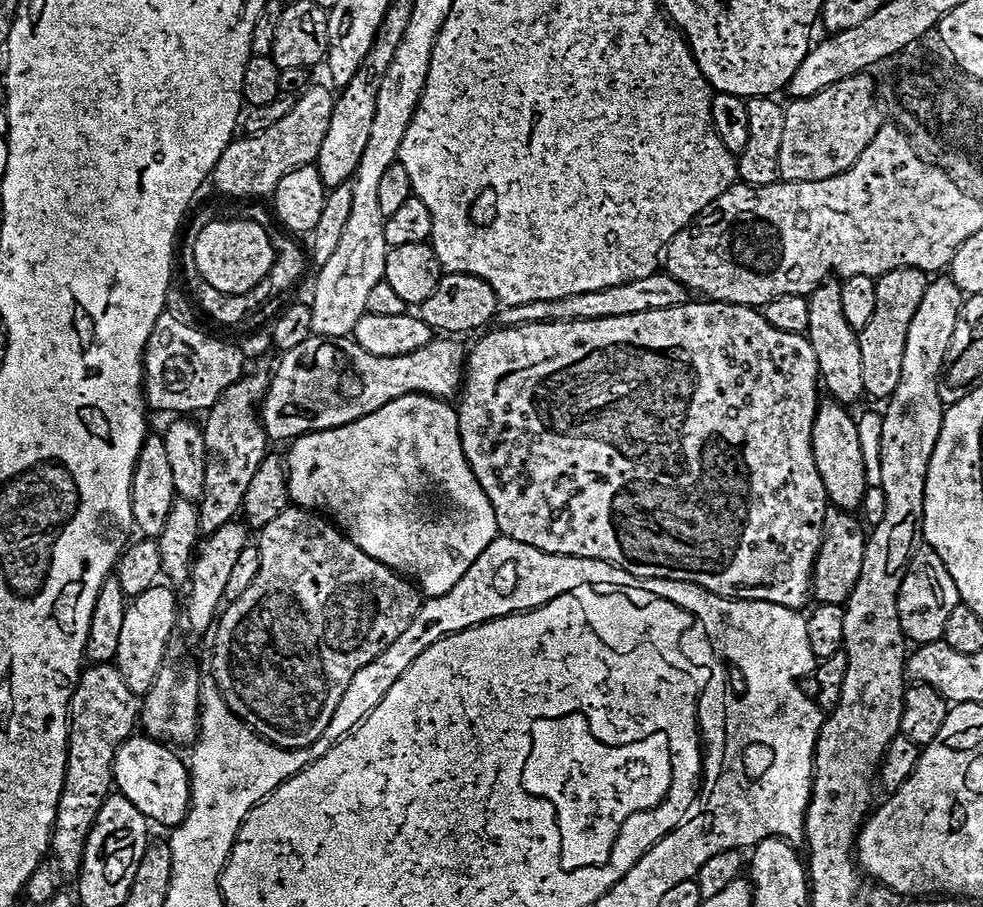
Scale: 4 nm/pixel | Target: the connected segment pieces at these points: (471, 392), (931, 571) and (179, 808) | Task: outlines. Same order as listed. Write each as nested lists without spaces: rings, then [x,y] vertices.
[[[700,302],[704,304],[679,304],[658,310],[642,310],[642,314],[618,314],[614,318],[586,318],[585,320],[547,320],[537,324],[517,324],[515,326],[496,326],[485,331],[480,341],[473,346],[466,356],[466,371],[459,393],[458,415],[460,417],[460,441],[464,457],[474,470],[482,490],[490,498],[496,515],[496,527],[499,535],[509,536],[526,546],[534,546],[543,552],[555,556],[577,556],[590,558],[612,564],[626,570],[631,576],[640,576],[643,580],[681,580],[687,584],[696,584],[719,596],[728,596],[732,600],[761,600],[774,602],[778,606],[803,609],[803,604],[810,600],[812,582],[812,564],[816,560],[816,551],[824,534],[824,515],[830,507],[826,486],[818,474],[816,459],[812,453],[812,423],[816,420],[816,388],[818,392],[818,373],[814,350],[807,335],[799,332],[778,330],[766,322],[763,311],[746,304],[721,304],[719,302]]]
[[[920,547],[908,557],[908,565],[904,567],[904,577],[896,599],[900,629],[916,646],[933,644],[935,640],[941,639],[946,630],[946,618],[950,618],[950,610],[954,610],[954,606],[961,603],[958,590],[954,586],[954,578],[950,578],[942,558],[938,558],[933,548]]]
[[[133,734],[123,740],[112,759],[112,779],[119,795],[139,810],[149,821],[178,826],[184,821],[190,803],[190,768],[175,756],[169,745]]]

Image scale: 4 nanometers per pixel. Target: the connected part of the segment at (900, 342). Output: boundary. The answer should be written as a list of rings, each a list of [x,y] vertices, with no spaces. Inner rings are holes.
[[[895,268],[875,277],[875,281],[874,314],[870,314],[870,322],[859,329],[858,339],[864,391],[869,397],[872,395],[874,399],[884,402],[898,386],[898,378],[902,378],[906,334],[910,330],[910,318],[914,318],[914,310],[918,310],[918,302],[922,302],[926,276],[919,268]]]

